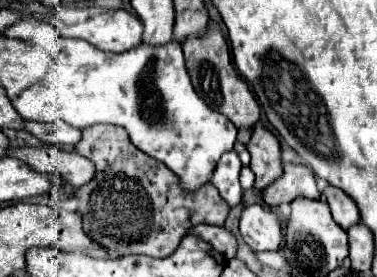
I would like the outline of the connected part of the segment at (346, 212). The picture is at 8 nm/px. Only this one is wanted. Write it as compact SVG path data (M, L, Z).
M327 187L325 189L325 195L327 195L327 203L331 207L331 213L333 213L333 219L345 229L349 231L349 227L357 225L361 219L359 219L359 207L357 203L345 195L341 189L337 187Z

